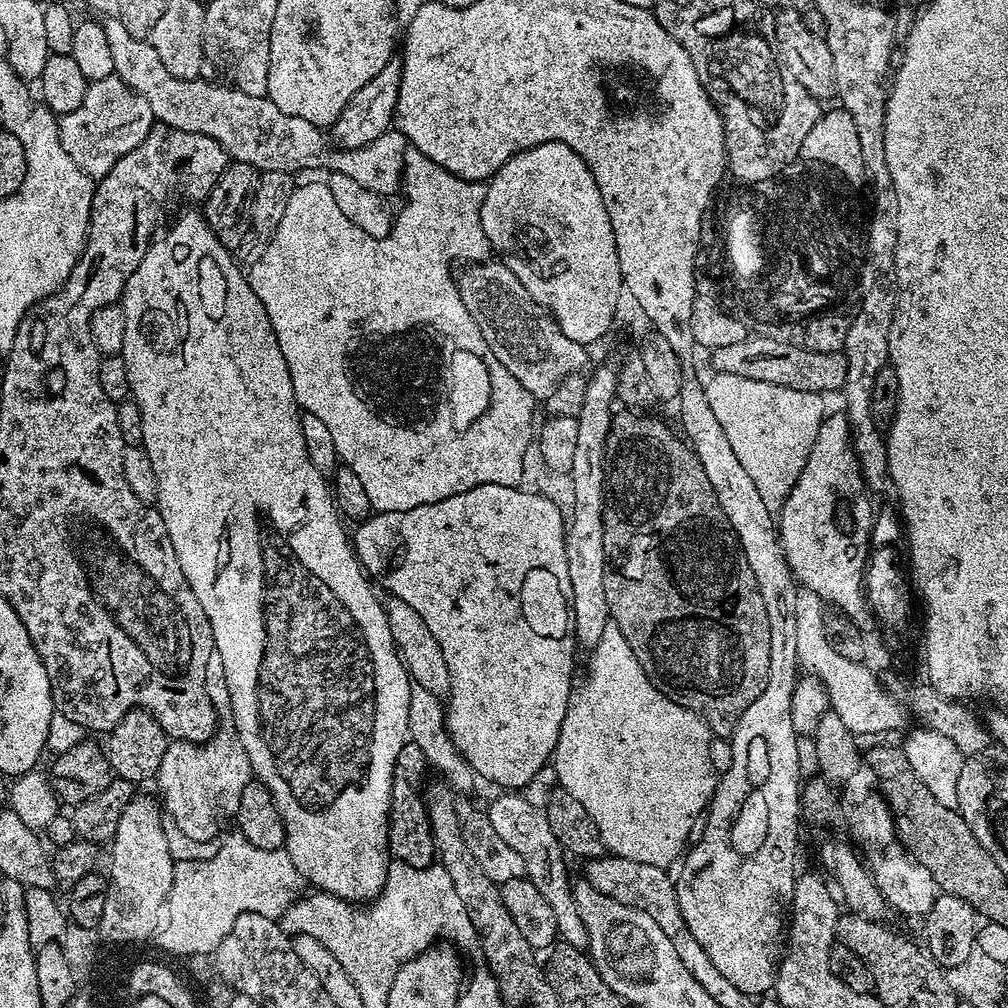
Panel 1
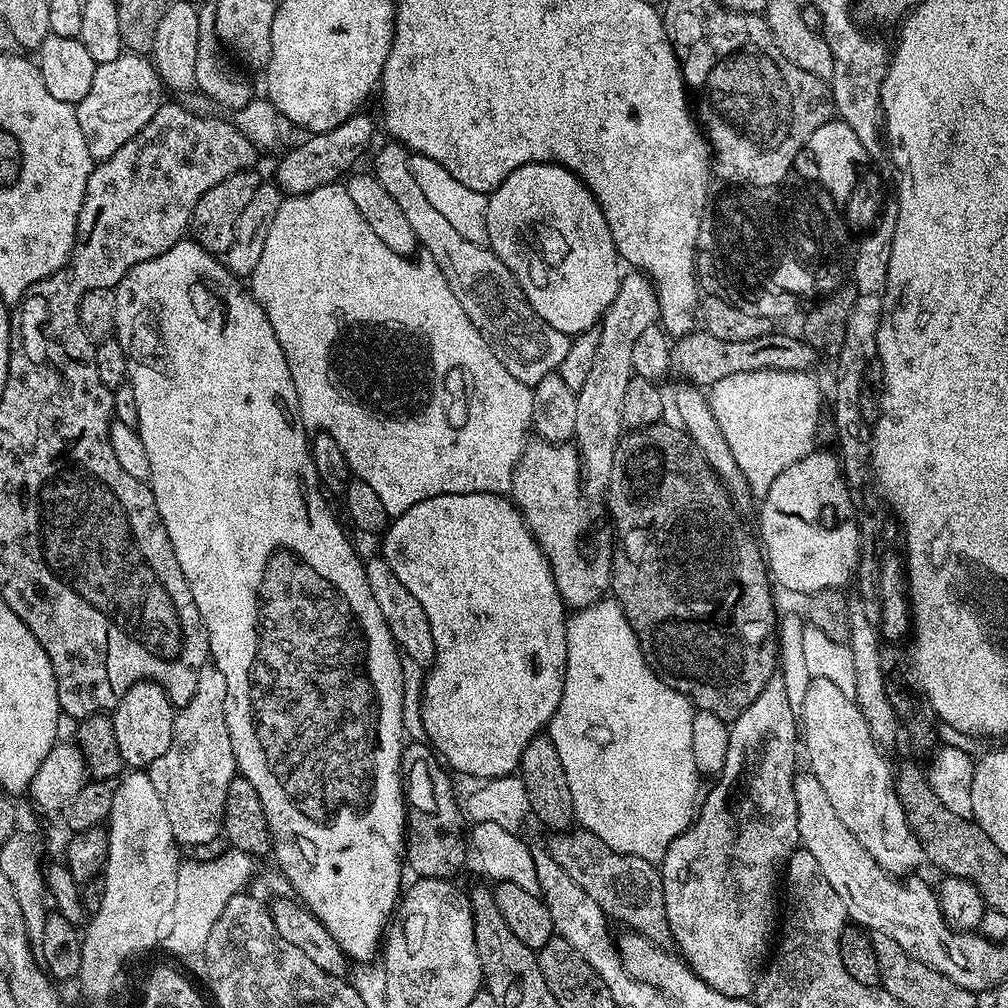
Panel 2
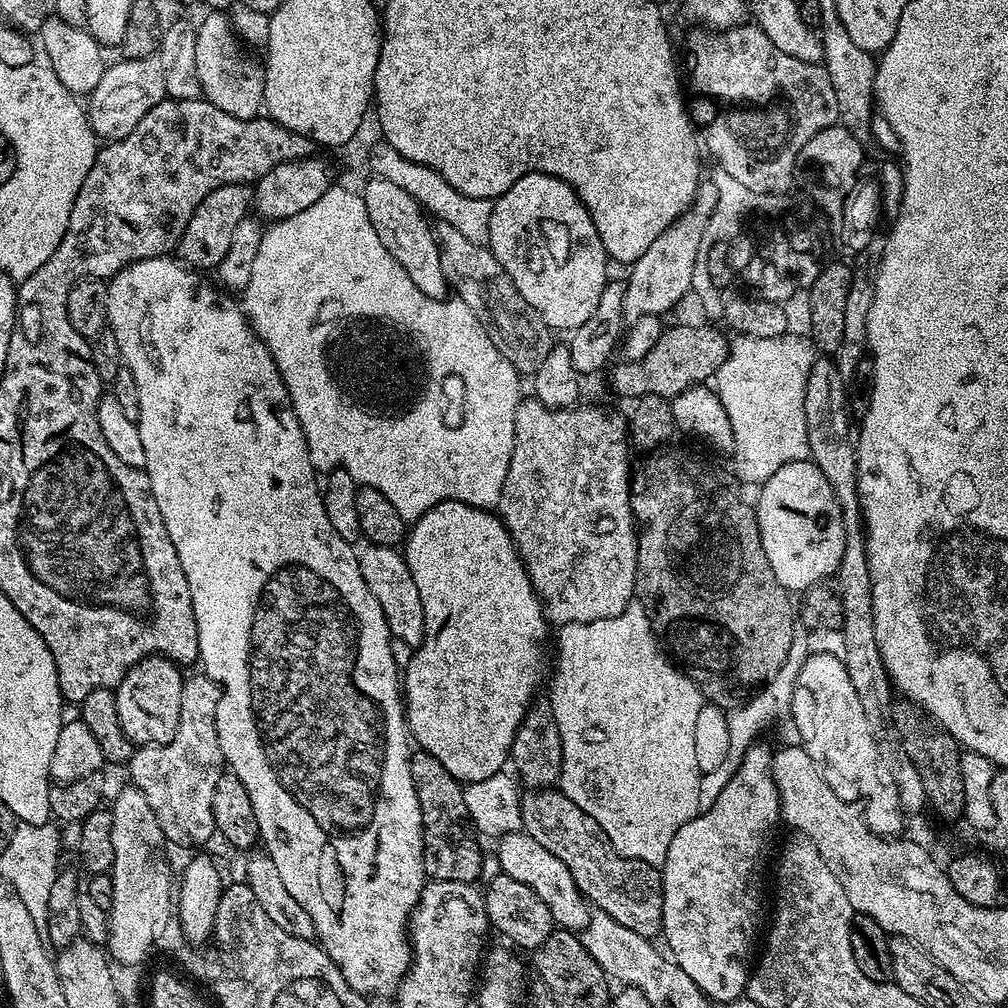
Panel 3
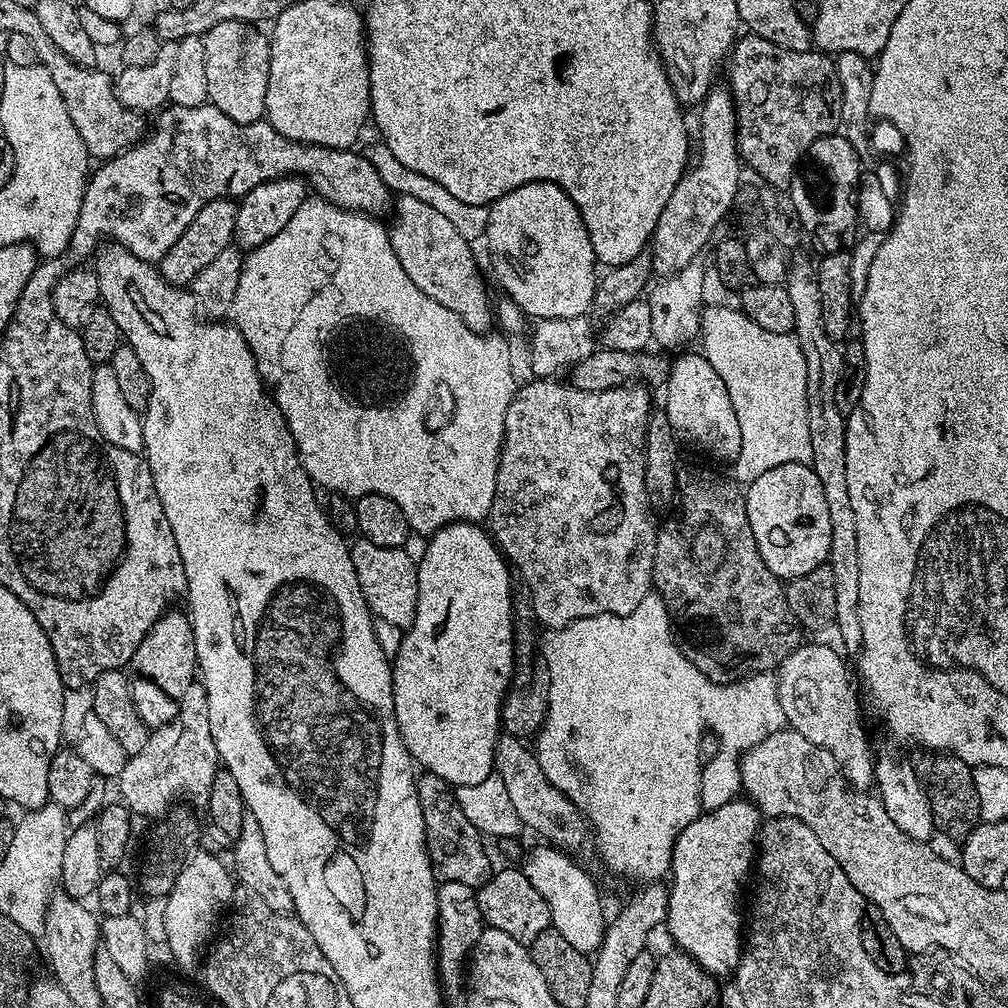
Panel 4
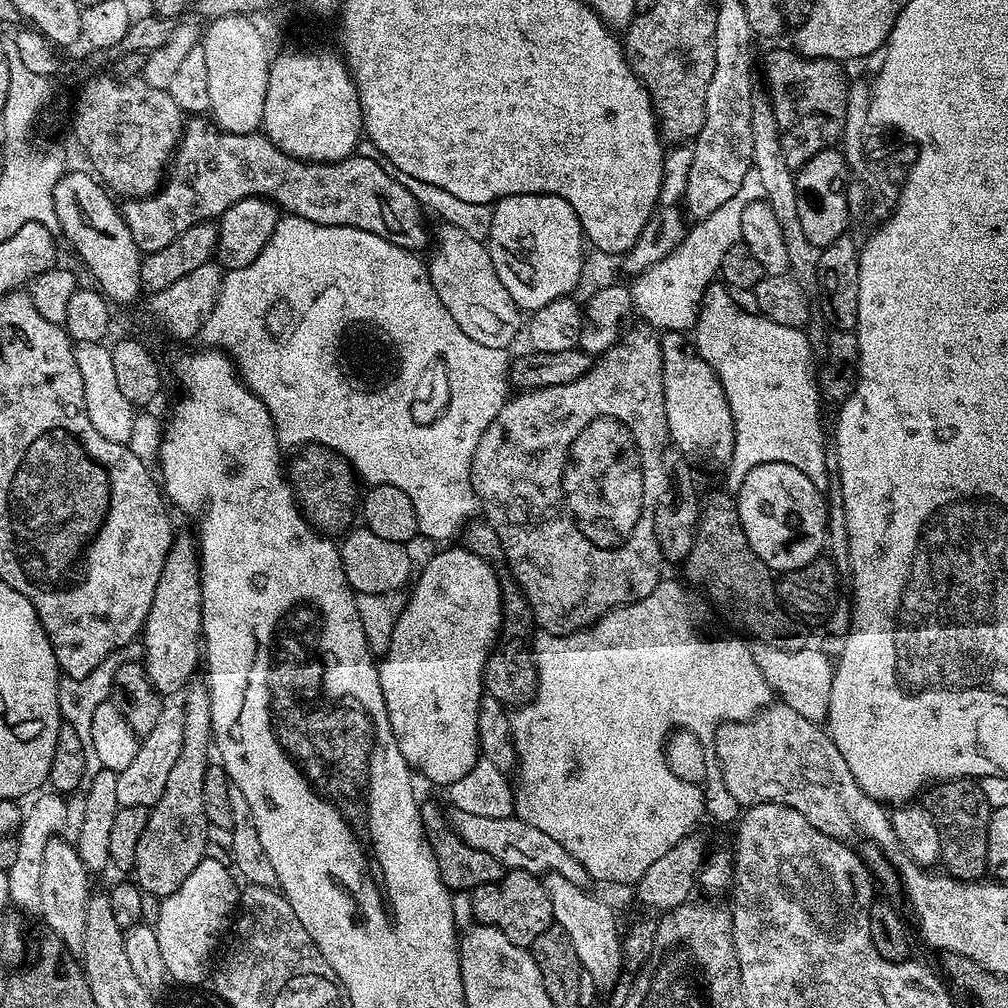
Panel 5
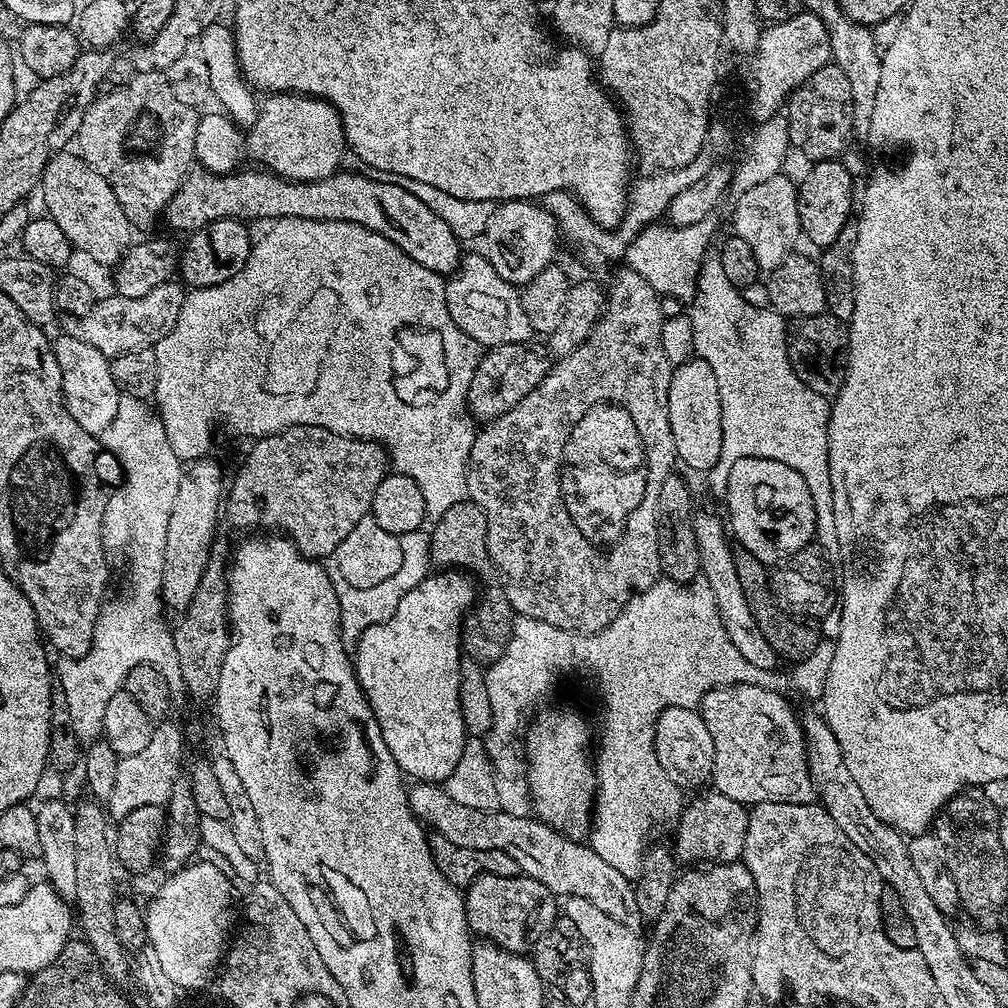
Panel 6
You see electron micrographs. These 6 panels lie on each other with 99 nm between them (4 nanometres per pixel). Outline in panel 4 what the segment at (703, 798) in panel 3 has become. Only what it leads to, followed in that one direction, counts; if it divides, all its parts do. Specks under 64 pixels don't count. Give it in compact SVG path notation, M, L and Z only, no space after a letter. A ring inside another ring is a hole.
M649 594L642 598L642 602L625 616L591 616L590 618L578 618L570 622L565 628L554 628L545 631L542 636L542 647L546 666L550 670L550 698L548 699L548 713L544 724L534 737L534 751L536 761L542 766L542 774L550 778L555 788L560 790L574 806L584 813L591 831L594 833L594 844L604 859L604 864L612 872L620 876L629 876L639 882L656 882L669 875L672 867L672 851L676 845L678 834L690 826L701 814L702 810L713 812L727 802L735 800L741 793L741 758L749 749L764 741L785 727L787 720L782 714L782 704L778 701L777 682L769 671L749 673L748 677L737 678L727 684L715 684L694 662L682 654L679 643L674 635L674 629L668 614L668 608L661 596ZM714 730L718 740L718 746L708 762L703 766L700 774L700 744L704 732Z

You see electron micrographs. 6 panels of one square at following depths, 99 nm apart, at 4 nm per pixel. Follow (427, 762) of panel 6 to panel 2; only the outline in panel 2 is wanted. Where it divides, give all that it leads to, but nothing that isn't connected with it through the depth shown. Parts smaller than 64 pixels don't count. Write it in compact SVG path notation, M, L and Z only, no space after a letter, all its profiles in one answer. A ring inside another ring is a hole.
M475 492L474 494L442 494L434 498L426 498L426 502L418 502L418 506L410 506L410 510L406 510L400 516L395 517L389 523L388 527L382 533L384 539L384 552L382 559L388 563L390 570L394 570L394 574L398 574L398 579L402 581L402 586L406 586L406 590L410 590L410 594L414 594L414 598L418 598L418 602L422 606L422 610L426 610L426 618L430 622L430 634L434 634L434 646L436 647L436 659L432 661L427 669L428 677L424 680L424 697L420 700L420 724L424 727L427 743L431 744L436 755L453 773L461 772L464 776L477 776L477 781L483 782L493 780L499 776L511 776L519 769L522 754L527 750L528 744L535 736L541 735L547 729L548 723L554 718L554 714L558 710L558 706L562 702L562 690L564 689L564 675L566 674L566 630L568 629L568 621L566 619L566 605L564 599L560 596L560 587L554 582L554 574L552 573L552 564L546 558L544 549L539 540L536 539L534 533L528 529L528 521L524 515L520 513L519 508L512 503L507 495L499 492Z

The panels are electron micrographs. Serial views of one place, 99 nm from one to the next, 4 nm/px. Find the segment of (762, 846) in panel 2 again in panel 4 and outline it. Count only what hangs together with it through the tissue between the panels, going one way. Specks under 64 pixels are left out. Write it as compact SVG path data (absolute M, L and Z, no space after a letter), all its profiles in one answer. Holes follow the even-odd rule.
M737 798L726 803L713 812L705 811L694 822L690 822L690 826L686 826L686 830L682 830L682 834L678 834L676 845L672 851L672 867L670 869L670 887L668 889L668 918L666 921L666 929L672 935L672 940L679 951L691 956L692 959L700 963L704 971L710 975L723 978L723 976L731 977L735 973L736 968L740 964L740 954L742 951L742 920L740 924L740 891L744 888L744 883L749 883L750 873L754 868L754 861L758 856L758 833L762 823L762 813L751 800L747 798Z

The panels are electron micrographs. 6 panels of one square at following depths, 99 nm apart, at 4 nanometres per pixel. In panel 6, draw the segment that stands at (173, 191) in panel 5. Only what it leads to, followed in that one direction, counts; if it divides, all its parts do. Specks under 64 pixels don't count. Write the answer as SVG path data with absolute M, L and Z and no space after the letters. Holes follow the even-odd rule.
M260 166L241 167L235 174L221 174L207 170L193 170L184 177L182 186L174 194L174 198L164 209L162 216L172 228L177 228L181 234L196 232L202 226L213 224L215 220L264 220L271 222L282 218L310 218L311 220L337 220L338 222L354 222L358 226L366 226L384 235L387 240L394 242L398 250L402 250L414 262L426 266L432 272L438 272L448 278L460 267L462 259L462 241L450 230L450 226L434 214L430 207L421 199L410 194L409 190L393 182L383 184L383 179L375 175L363 176L363 171L338 170L332 176L321 180L285 180L274 172L269 172Z

